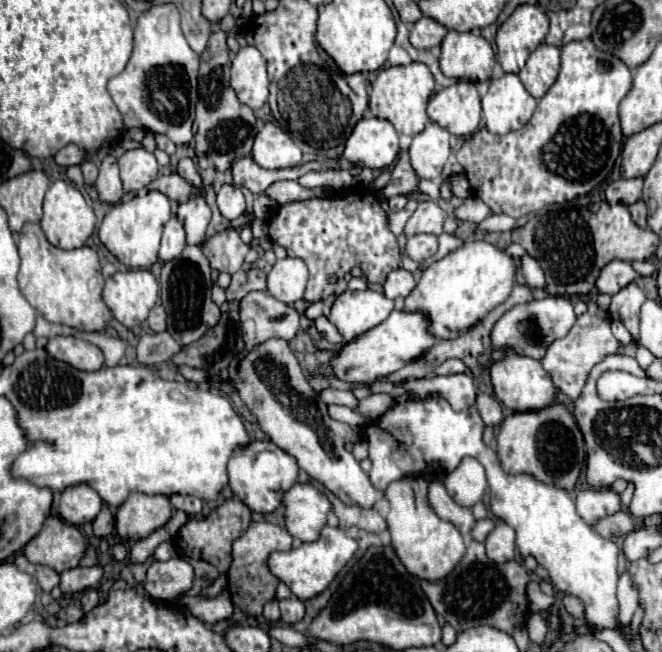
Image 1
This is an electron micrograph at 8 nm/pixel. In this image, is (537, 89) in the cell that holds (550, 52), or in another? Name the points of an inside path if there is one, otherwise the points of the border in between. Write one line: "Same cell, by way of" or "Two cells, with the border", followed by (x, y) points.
Same cell, by way of (533, 68)

